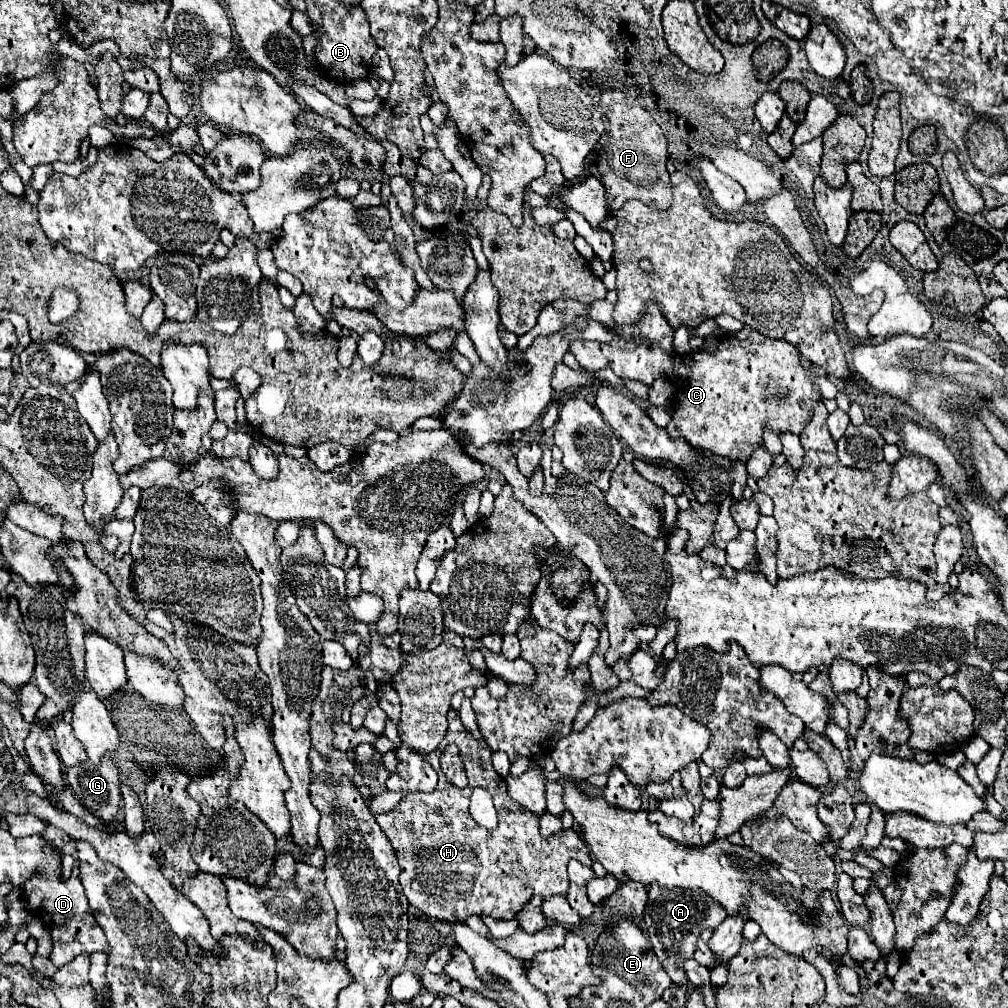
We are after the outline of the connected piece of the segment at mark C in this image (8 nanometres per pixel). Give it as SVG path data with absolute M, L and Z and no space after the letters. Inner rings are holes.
M648 303L638 323L626 327L616 325L614 331L620 335L642 335L650 347L620 351L602 345L612 371L622 379L634 379L646 385L658 375L670 377L676 387L676 411L666 431L674 439L686 439L694 449L746 463L756 445L762 443L762 431L766 427L776 433L790 431L800 435L810 423L810 415L820 399L820 391L810 381L810 373L794 347L784 339L764 337L746 325L738 333L720 337L716 353L698 351L684 357L674 353L672 327L654 303Z

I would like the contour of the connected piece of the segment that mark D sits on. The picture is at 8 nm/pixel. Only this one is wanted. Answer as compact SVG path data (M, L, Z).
M48 827L42 833L42 837L46 839L46 845L48 845L48 849L46 849L48 859L38 867L38 873L36 873L38 879L30 879L30 883L26 883L26 887L22 887L22 891L24 891L24 901L28 905L30 915L44 921L44 925L50 929L50 935L52 935L50 961L54 965L62 965L80 953L94 953L94 951L106 953L104 931L96 925L96 919L88 907L88 899L86 899L82 883L80 883L80 877L76 873L72 873L68 881L64 881L64 883L58 881L61 866L60 853L76 857L76 847L74 847L76 843L68 835L62 835L62 831L58 831L58 827Z

